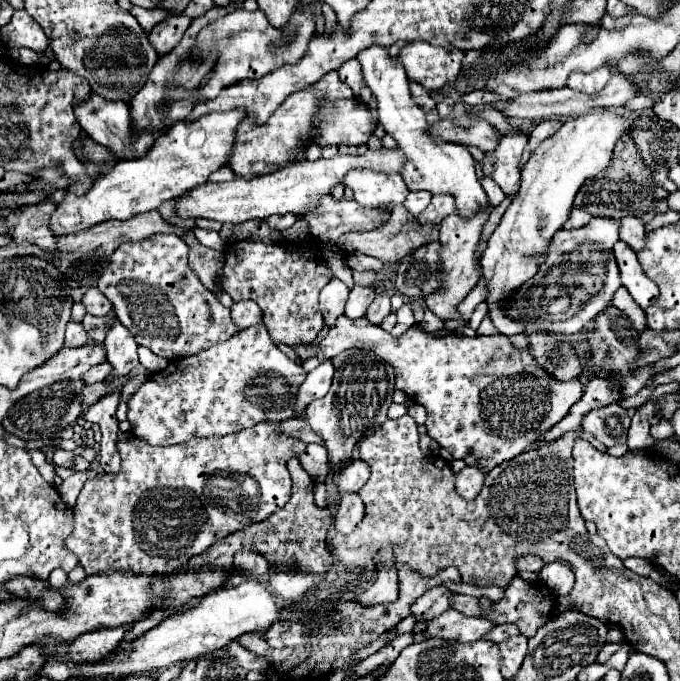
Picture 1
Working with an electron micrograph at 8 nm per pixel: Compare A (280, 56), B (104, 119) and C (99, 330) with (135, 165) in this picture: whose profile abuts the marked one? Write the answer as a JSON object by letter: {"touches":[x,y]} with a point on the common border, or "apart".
{"A":{"touches":[175,122]},"B":{"touches":[139,155]},"C":"apart"}

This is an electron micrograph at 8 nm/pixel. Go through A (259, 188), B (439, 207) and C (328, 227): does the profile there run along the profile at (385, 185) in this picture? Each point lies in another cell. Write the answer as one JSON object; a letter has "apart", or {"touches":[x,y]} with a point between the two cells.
{"A":{"touches":[369,168]},"B":"apart","C":{"touches":[366,207]}}

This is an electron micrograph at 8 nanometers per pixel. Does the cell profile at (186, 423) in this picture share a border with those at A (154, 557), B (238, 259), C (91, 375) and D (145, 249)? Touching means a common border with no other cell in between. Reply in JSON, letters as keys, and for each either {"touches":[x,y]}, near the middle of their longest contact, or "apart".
{"A":{"touches":[202,436]},"B":{"touches":[269,333]},"C":"apart","D":{"touches":[206,348]}}

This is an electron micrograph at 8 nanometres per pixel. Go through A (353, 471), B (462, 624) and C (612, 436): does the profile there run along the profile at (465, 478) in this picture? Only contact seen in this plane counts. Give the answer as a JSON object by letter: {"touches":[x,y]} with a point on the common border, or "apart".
{"A":"apart","B":"apart","C":"apart"}

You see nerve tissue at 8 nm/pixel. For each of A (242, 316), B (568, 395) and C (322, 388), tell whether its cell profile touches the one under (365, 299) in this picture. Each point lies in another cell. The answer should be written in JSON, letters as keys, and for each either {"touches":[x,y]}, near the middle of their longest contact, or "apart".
{"A":"apart","B":{"touches":[352,318]},"C":"apart"}

